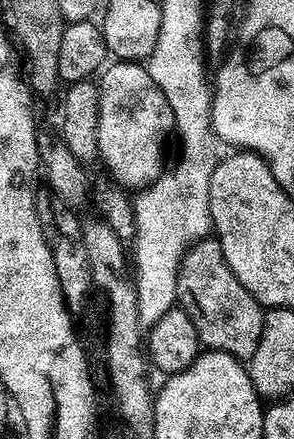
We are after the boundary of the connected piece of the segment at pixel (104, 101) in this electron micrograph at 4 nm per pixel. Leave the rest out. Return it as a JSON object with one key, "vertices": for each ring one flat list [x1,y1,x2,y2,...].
{"vertices":[[114,61,101,72,98,87,98,153,110,175,122,187,145,189,157,181,154,175,154,91,158,88,149,70,138,61]]}

